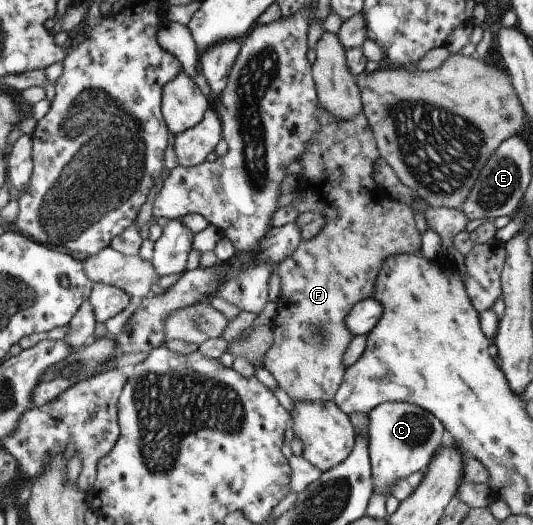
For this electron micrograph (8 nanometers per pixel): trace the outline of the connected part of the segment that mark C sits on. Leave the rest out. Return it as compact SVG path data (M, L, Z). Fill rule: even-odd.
M387 401L376 406L367 414L368 458L372 480L372 494L390 496L388 488L418 471L424 472L432 456L436 456L438 446L444 436L442 424L426 410L414 404Z

